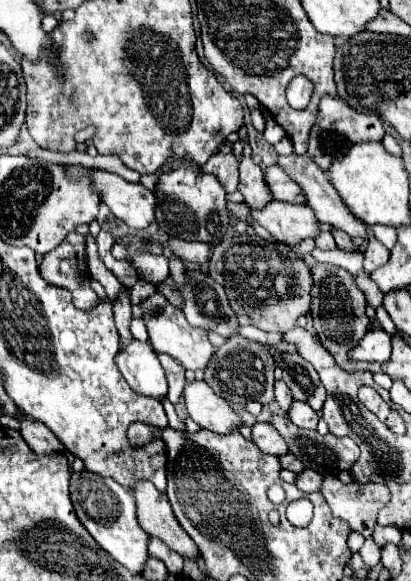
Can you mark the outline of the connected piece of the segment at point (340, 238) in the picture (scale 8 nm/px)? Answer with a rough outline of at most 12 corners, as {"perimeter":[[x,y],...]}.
{"perimeter":[[334,231],[334,239],[342,251],[362,253],[366,243],[356,245],[344,231]]}

